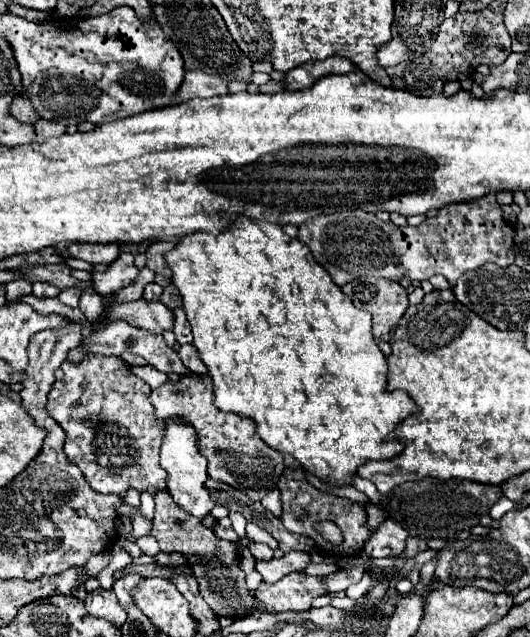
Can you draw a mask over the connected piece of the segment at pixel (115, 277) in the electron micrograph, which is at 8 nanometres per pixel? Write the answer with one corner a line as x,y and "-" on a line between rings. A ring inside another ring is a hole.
122,252
118,256
118,260
114,260
106,272
94,272
94,288
98,290
98,294
106,296
112,294
124,286
130,286
138,276
138,268
134,266
134,258
130,252

